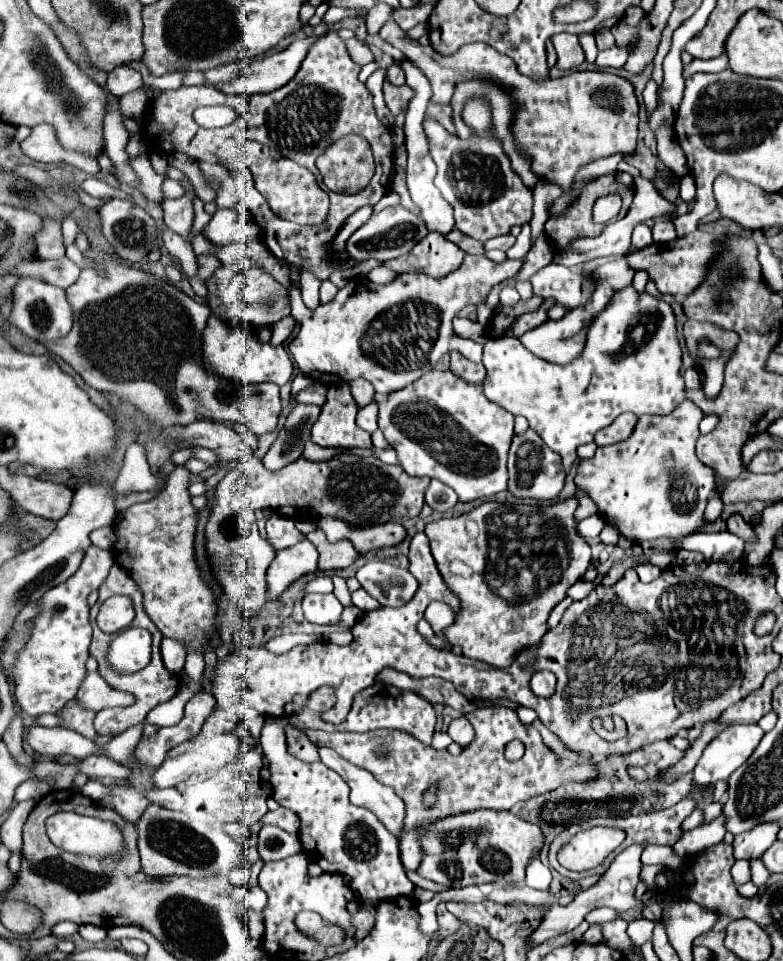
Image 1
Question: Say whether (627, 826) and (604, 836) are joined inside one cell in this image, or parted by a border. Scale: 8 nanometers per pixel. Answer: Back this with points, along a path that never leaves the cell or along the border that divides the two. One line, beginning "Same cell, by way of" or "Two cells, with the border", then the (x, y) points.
Two cells, with the border (588, 872), (590, 870), (593, 870), (595, 867), (598, 867), (625, 840), (626, 835), (624, 830), (609, 826)

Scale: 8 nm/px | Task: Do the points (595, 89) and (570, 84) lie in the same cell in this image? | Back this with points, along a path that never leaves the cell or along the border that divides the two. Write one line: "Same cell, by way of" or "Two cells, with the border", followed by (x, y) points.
Same cell, by way of (579, 93)

